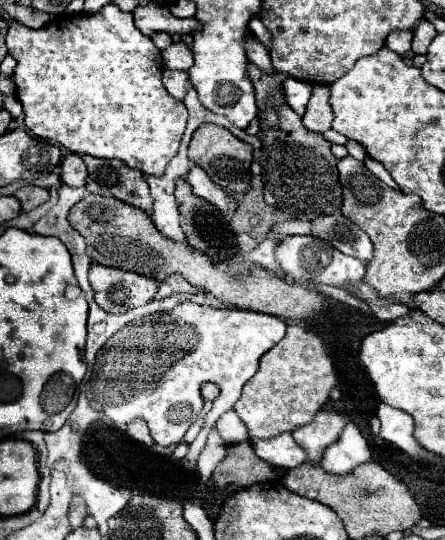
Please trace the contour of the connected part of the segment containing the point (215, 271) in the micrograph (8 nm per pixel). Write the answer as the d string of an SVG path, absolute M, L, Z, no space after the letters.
M83 197L77 205L73 205L73 211L69 211L69 223L83 235L87 243L87 255L93 259L93 263L101 263L105 267L135 271L153 277L155 281L163 281L171 273L181 273L193 287L209 291L225 305L261 311L285 319L311 319L327 305L323 295L307 291L297 283L285 283L265 269L253 269L243 279L229 279L219 263L213 263L207 255L197 255L197 251L193 251L185 243L173 243L171 239L165 239L165 235L157 231L151 217L143 209L121 203L115 197Z

